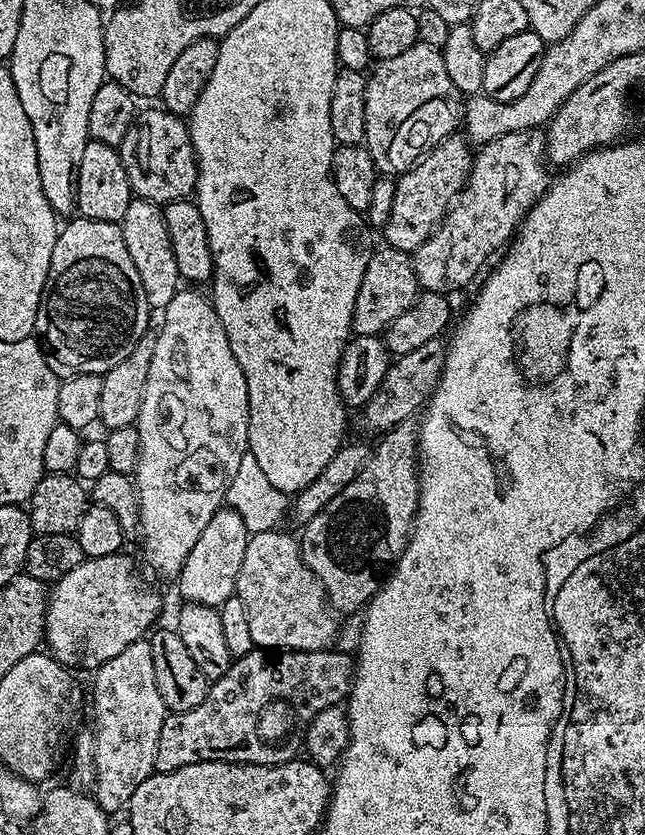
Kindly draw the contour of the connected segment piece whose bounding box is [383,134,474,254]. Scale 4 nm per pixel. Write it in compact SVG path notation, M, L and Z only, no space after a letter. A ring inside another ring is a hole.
M453 134L436 147L431 148L424 159L419 160L409 172L395 181L396 193L392 196L392 209L384 224L383 243L409 254L415 252L426 238L440 225L448 209L464 189L472 169L473 149L463 135Z

